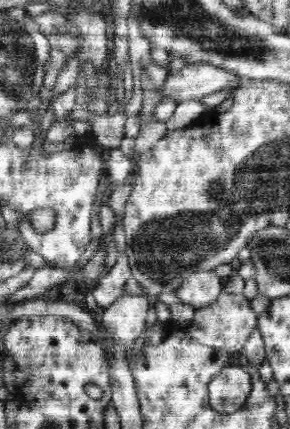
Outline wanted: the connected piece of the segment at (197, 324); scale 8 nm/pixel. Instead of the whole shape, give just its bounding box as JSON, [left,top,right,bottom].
[182,291,258,360]

